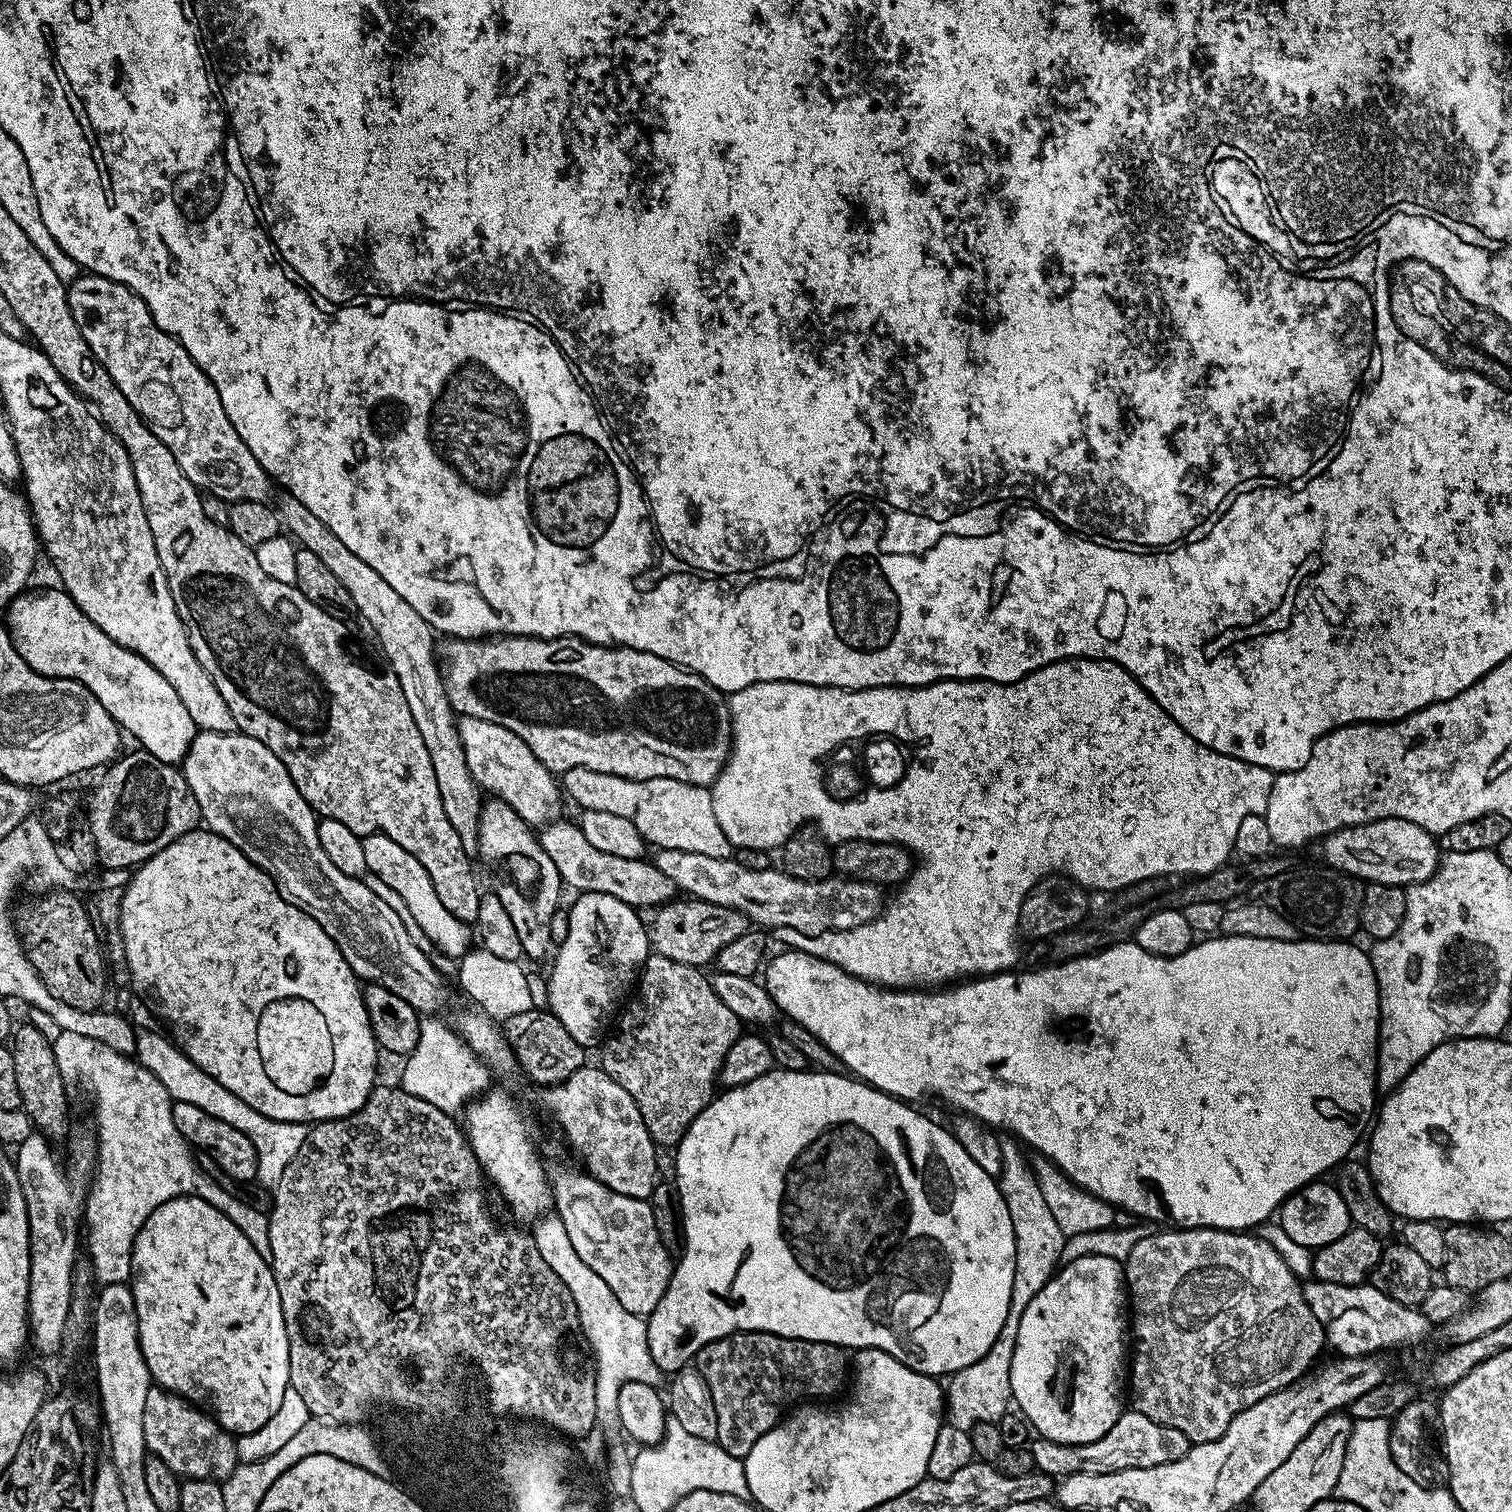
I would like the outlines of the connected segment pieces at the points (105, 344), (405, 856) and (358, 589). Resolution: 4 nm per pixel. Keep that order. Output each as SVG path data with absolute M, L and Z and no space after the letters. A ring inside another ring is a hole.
M81 274L67 285L67 290L70 314L74 314L74 322L78 322L78 330L82 330L82 338L86 338L86 342L90 346L90 350L95 354L97 362L110 374L110 378L114 378L118 390L122 390L122 394L126 394L126 402L130 402L130 406L134 406L137 414L152 427L154 434L158 434L158 438L162 438L162 442L166 442L166 446L170 446L170 454L174 454L178 466L182 466L182 474L186 474L186 478L190 478L192 485L200 489L201 493L216 495L218 498L224 499L227 502L238 500L267 501L269 499L268 484L270 485L270 477L258 462L258 458L254 458L254 454L250 454L250 450L246 446L246 442L242 442L238 430L234 430L234 426L222 406L222 398L218 398L218 390L210 382L210 378L206 373L194 362L194 358L190 358L190 354L183 346L173 336L166 334L157 326L150 314L150 310L146 306L146 302L142 302L142 298L138 298L126 286L122 286L105 276Z
M379 834L365 836L363 841L368 872L376 875L382 882L386 882L391 890L401 896L432 945L437 949L441 948L446 955L453 956L453 958L459 958L469 951L469 925L465 921L459 920L454 914L450 914L450 910L446 910L446 906L442 906L442 902L430 882L430 874L422 866L422 862L418 862L418 858L414 858L406 850L402 850L402 846L398 846L398 842L394 842L389 836Z
M287 494L281 497L278 503L281 525L295 537L299 547L314 550L314 554L322 558L322 563L335 574L338 582L350 590L350 598L354 598L358 616L376 631L380 648L388 659L385 660L387 667L398 678L402 694L406 694L410 714L414 714L414 722L418 722L422 742L426 742L426 750L430 750L430 762L434 762L434 774L438 778L446 818L450 818L450 824L454 830L458 830L465 852L475 853L480 843L482 792L466 766L458 720L444 692L444 677L438 667L438 648L432 645L432 625L420 617L418 610L414 610L414 606L410 606L410 602L406 602L406 598L402 598L402 594L398 594L398 590L394 590L394 586L390 586L390 582L386 582L378 570L366 566L366 562L362 562L354 550L346 550L339 538L318 518L314 518L314 514L310 514L310 510L306 510L298 498Z

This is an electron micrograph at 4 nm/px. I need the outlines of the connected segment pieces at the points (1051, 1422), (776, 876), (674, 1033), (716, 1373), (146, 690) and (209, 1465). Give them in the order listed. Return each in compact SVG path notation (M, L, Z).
M1084 1256L1079 1257L1077 1260L1072 1260L1068 1264L1063 1265L1053 1275L1052 1279L1047 1280L1046 1283L1042 1286L1042 1290L1038 1290L1038 1294L1034 1297L1033 1300L1029 1302L1029 1304L1024 1307L1024 1312L1020 1315L1020 1321L1018 1322L1018 1326L1016 1327L1016 1345L1014 1346L1014 1358L1010 1362L1010 1386L1012 1387L1012 1400L1014 1401L1015 1407L1018 1409L1021 1416L1024 1417L1025 1420L1028 1421L1029 1425L1033 1429L1036 1428L1041 1437L1046 1440L1053 1440L1054 1442L1058 1442L1059 1444L1085 1444L1086 1442L1094 1442L1098 1438L1102 1438L1106 1434L1106 1430L1110 1430L1110 1426L1114 1426L1114 1422L1118 1422L1118 1418L1120 1417L1122 1411L1122 1405L1120 1405L1120 1400L1116 1395L1120 1392L1120 1367L1125 1367L1126 1364L1126 1356L1124 1360L1124 1332L1126 1336L1126 1281L1124 1279L1124 1274L1122 1271L1122 1264L1116 1261L1114 1258L1110 1257L1102 1257L1102 1256Z
M661 848L655 853L656 869L666 876L669 885L681 888L689 897L718 906L736 908L753 925L764 928L788 928L789 933L821 936L823 932L844 932L877 919L882 912L881 889L875 884L855 878L799 880L783 870L769 866L766 870L750 870L734 858L710 858L706 854Z
M649 955L648 959L644 961L642 971L638 976L640 997L629 1006L628 1013L626 1013L624 1017L622 1017L623 1015L619 1017L619 1020L621 1019L620 1033L609 1042L608 1049L606 1049L607 1044L603 1049L603 1052L605 1051L604 1061L602 1061L604 1071L610 1074L610 1078L614 1078L620 1083L622 1090L626 1090L626 1094L630 1094L630 1098L632 1098L638 1106L640 1117L646 1126L646 1130L650 1134L650 1138L661 1149L675 1149L677 1145L679 1145L681 1138L686 1134L688 1127L694 1122L696 1115L704 1109L705 1104L707 1104L709 1100L713 1099L714 1091L712 1092L712 1087L717 1087L720 1066L726 1058L727 1052L734 1046L737 1037L739 1037L742 1032L742 1021L734 1014L734 1010L730 1010L730 1006L726 1006L726 1002L722 1002L722 998L718 998L718 994L714 994L711 983L709 983L707 979L703 980L696 972L699 972L697 965L674 962L665 956Z
M732 1330L721 1340L712 1341L711 1344L696 1353L694 1367L706 1382L706 1386L710 1390L710 1398L714 1402L714 1410L718 1414L718 1434L715 1443L731 1456L741 1458L748 1456L754 1442L758 1442L758 1438L762 1438L762 1434L775 1428L793 1406L807 1401L804 1400L807 1396L832 1396L843 1386L844 1379L846 1379L846 1384L850 1376L850 1360L849 1357L847 1360L844 1356L847 1356L845 1349L841 1348L839 1344L795 1340L773 1332Z
M59 587L48 588L45 592L25 591L16 597L6 609L8 621L6 627L10 643L21 658L29 664L33 672L40 676L51 676L66 680L77 680L88 689L88 693L108 711L116 721L134 739L139 747L164 764L179 765L185 759L188 745L198 729L190 718L190 710L178 698L178 690L159 672L151 662L136 652L114 642L68 597Z
M154 1386L146 1394L146 1410L142 1410L142 1434L151 1455L158 1457L170 1470L181 1478L193 1480L214 1480L223 1482L236 1469L236 1441L207 1411L199 1412L199 1407L165 1388Z

